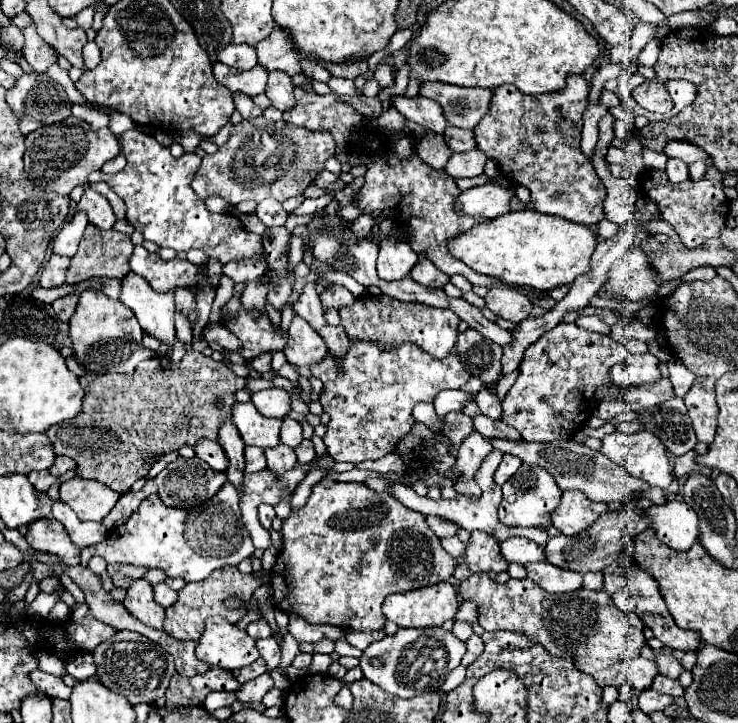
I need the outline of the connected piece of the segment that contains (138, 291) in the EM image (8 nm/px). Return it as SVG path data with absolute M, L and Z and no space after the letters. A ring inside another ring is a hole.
M127 273L127 277L121 279L119 299L135 313L137 321L147 333L151 333L161 343L167 343L169 347L173 345L175 341L173 293L159 293L151 289L151 285L143 277Z

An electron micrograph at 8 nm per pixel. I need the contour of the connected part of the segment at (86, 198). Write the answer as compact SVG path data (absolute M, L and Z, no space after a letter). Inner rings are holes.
M91 187L85 189L81 201L77 203L77 211L85 211L89 217L89 223L103 231L111 229L115 223L115 215L113 215L109 201L103 195L99 195L97 191L93 191Z

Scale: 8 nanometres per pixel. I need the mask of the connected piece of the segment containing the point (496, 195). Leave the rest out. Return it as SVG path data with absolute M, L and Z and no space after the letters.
M487 183L463 191L455 201L455 209L469 215L479 215L483 219L495 219L511 211L513 197L515 197L515 185L503 187L503 185Z

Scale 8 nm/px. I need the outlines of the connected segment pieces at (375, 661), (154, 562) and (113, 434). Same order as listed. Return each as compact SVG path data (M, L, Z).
M441 627L399 629L395 635L387 635L385 639L371 643L363 651L359 667L363 675L383 691L397 697L417 697L419 693L439 691L447 675L461 663L465 652L466 644Z
M225 485L219 493L197 509L171 509L159 495L145 497L139 509L99 545L82 549L80 565L88 566L91 556L98 555L108 564L142 565L147 569L163 569L169 577L185 577L185 581L201 581L215 569L239 565L255 551L251 537L241 521L239 493L235 487Z
M189 351L179 361L179 363L173 363L167 355L157 355L157 357L151 357L147 361L141 361L135 369L135 373L131 375L109 375L105 377L101 383L99 383L99 389L97 389L97 397L85 397L83 401L83 411L81 415L75 419L75 421L69 421L69 423L63 423L63 425L55 425L47 431L47 437L51 439L53 447L55 447L55 453L57 455L67 455L71 457L75 463L77 463L77 475L79 477L87 477L87 479L97 479L101 483L105 483L109 489L117 491L117 493L127 493L131 489L131 485L137 481L137 479L143 479L147 477L149 469L151 469L151 459L153 457L159 457L159 455L165 455L165 453L171 453L171 451L179 451L183 445L191 445L195 447L195 443L199 439L211 439L211 441L217 441L217 435L219 435L219 427L223 425L223 421L229 421L231 419L231 405L235 403L235 391L237 389L245 389L247 387L247 379L245 377L237 377L225 363L217 363L213 361L211 357L205 357L198 351Z

